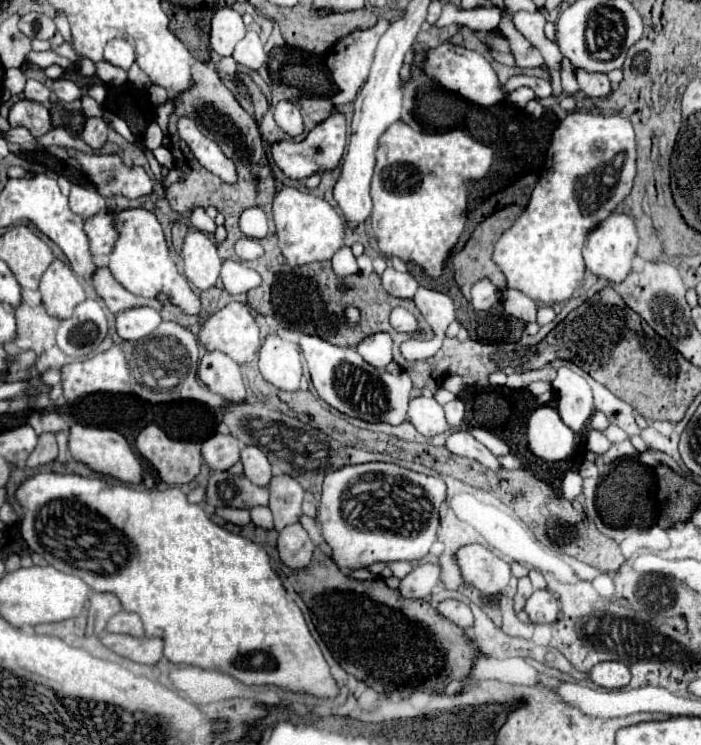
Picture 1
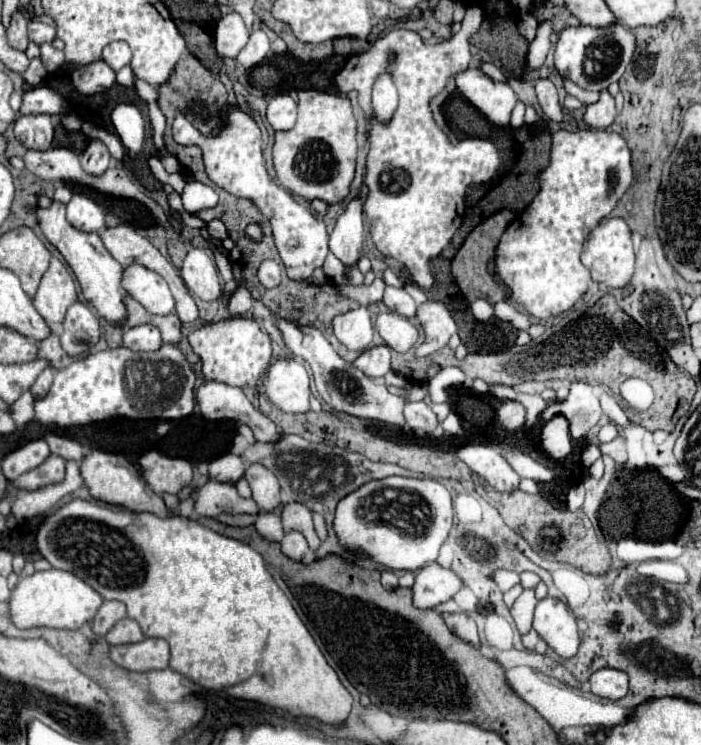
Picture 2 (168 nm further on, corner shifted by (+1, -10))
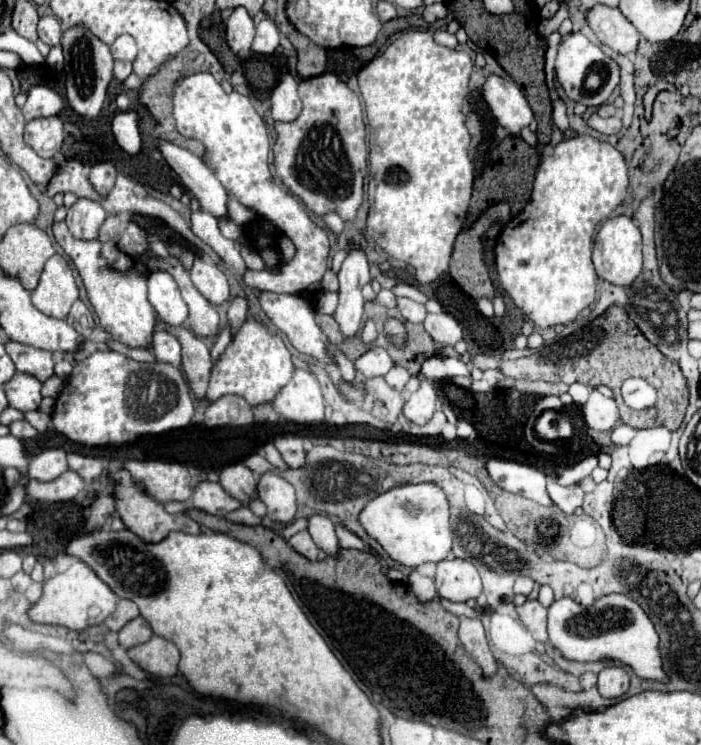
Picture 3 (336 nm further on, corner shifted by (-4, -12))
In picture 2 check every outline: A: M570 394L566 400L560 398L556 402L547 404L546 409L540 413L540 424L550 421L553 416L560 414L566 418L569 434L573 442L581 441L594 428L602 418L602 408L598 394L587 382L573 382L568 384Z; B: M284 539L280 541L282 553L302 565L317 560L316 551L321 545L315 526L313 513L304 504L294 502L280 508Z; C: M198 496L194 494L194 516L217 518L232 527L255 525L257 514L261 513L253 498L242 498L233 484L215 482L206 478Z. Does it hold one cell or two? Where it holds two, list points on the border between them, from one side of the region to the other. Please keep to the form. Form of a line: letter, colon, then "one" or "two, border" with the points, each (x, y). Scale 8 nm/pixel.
A: one
B: two, border (285, 533), (292, 530), (298, 531), (309, 547), (315, 552)
C: two, border (256, 515), (251, 513), (222, 512), (216, 517)

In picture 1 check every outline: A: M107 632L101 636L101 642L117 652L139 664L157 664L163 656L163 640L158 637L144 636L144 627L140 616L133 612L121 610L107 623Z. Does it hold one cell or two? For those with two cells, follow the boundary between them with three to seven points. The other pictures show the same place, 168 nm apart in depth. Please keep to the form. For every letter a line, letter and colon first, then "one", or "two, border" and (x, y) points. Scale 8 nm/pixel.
A: two, border (115, 634), (124, 633), (143, 636)

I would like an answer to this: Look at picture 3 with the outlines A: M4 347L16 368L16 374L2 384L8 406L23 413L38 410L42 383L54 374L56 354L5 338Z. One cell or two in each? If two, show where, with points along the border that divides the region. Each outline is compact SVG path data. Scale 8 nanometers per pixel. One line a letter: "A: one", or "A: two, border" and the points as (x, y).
A: two, border (16, 372), (30, 373), (41, 383)

